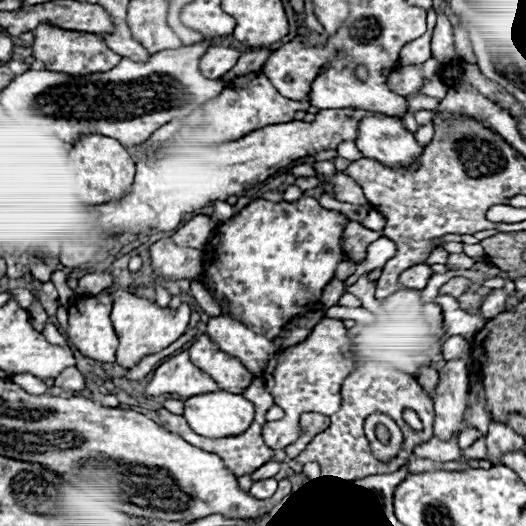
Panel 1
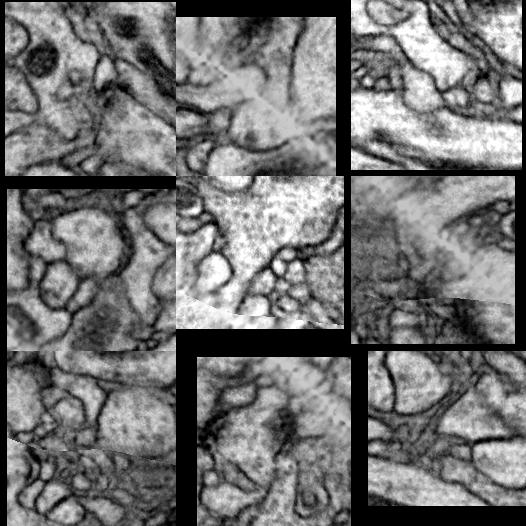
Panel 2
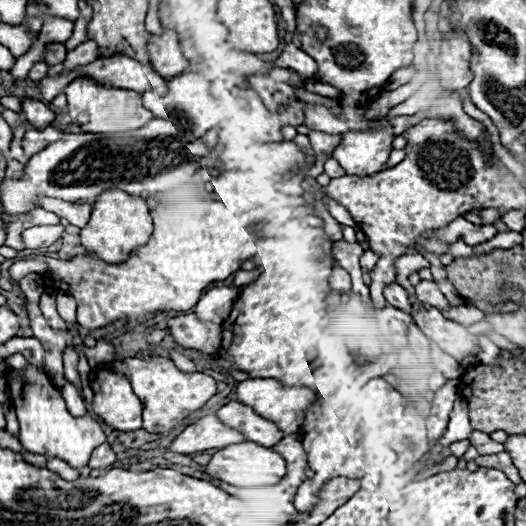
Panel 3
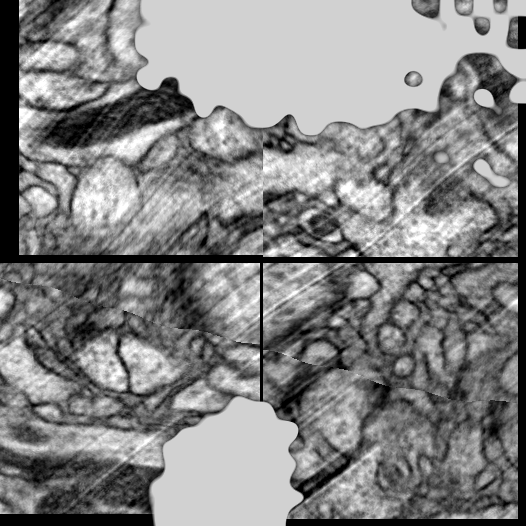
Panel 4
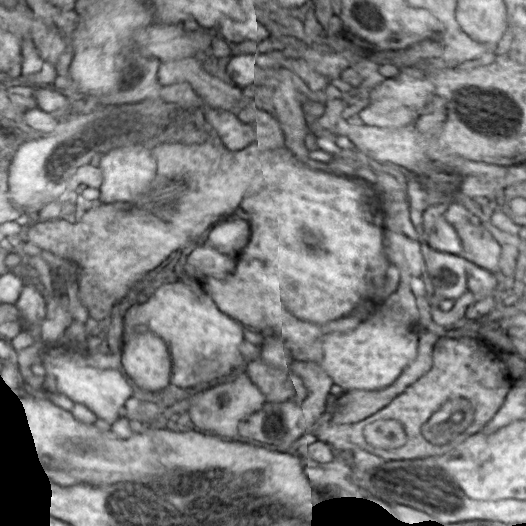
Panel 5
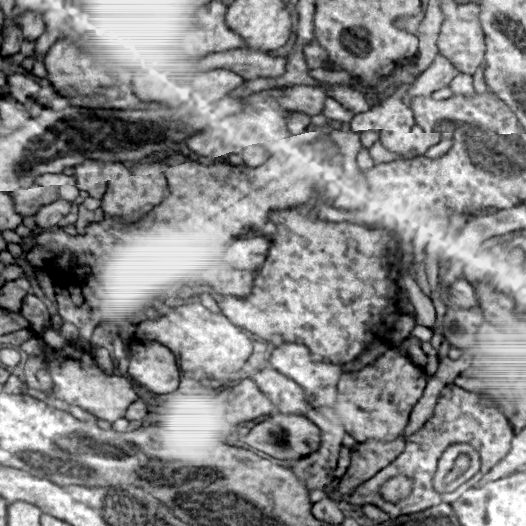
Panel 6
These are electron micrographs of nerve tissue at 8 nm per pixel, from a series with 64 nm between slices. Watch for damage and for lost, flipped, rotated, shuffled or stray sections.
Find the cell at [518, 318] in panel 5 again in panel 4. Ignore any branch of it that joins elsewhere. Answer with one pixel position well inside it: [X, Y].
[464, 459]

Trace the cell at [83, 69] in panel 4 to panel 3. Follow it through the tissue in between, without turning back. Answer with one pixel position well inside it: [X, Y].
[115, 0]

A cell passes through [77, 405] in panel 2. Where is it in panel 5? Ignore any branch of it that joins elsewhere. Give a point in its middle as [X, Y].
[52, 210]

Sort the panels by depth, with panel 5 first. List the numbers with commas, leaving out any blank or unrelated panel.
5, 6, 3, 1, 4, 2

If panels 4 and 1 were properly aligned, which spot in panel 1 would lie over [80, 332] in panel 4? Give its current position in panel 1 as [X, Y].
[74, 294]

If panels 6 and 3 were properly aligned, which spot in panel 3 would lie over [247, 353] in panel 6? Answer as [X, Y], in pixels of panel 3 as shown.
[210, 394]

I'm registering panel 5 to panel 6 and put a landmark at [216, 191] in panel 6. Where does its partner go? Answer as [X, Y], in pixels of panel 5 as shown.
[198, 178]

